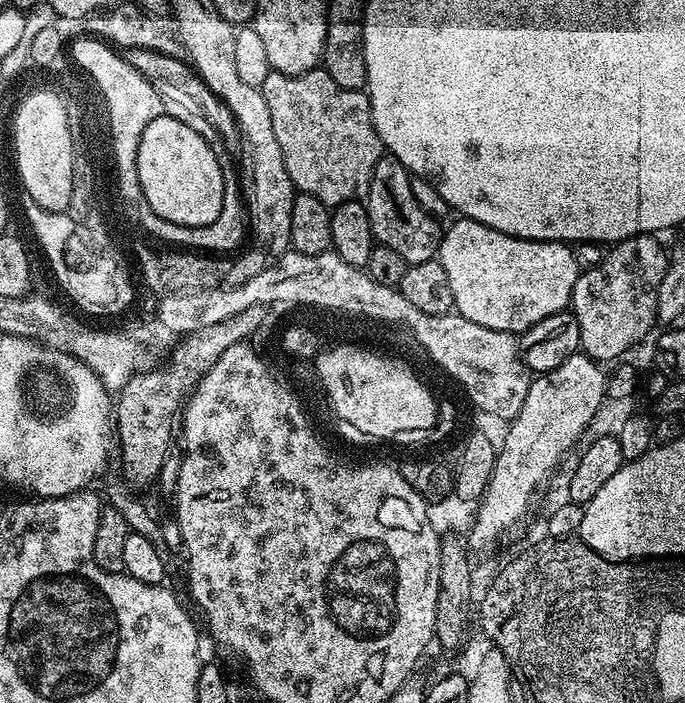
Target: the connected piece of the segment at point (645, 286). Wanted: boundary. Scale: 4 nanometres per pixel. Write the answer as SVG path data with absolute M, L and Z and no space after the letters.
M655 235L631 236L608 248L606 258L598 266L583 269L580 277L574 282L570 310L578 318L580 331L580 352L597 362L621 359L623 352L628 352L639 340L644 340L657 323L656 303L658 286L662 286L662 274L666 274L668 252L659 244Z

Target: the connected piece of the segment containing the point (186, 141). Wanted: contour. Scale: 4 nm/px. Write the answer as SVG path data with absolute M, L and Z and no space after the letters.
M162 115L154 118L146 130L142 130L142 138L138 142L137 174L146 202L154 212L166 219L171 226L177 228L205 228L222 214L222 198L224 197L224 169L218 166L218 158L214 158L214 150L206 146L206 142L190 126L178 122L178 118Z

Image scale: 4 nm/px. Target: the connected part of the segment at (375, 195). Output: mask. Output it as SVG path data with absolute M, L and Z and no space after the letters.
M381 155L378 166L370 178L366 207L372 234L377 245L395 250L402 254L406 263L417 264L433 259L440 251L441 225L433 216L426 214L410 190L410 173L393 156Z

